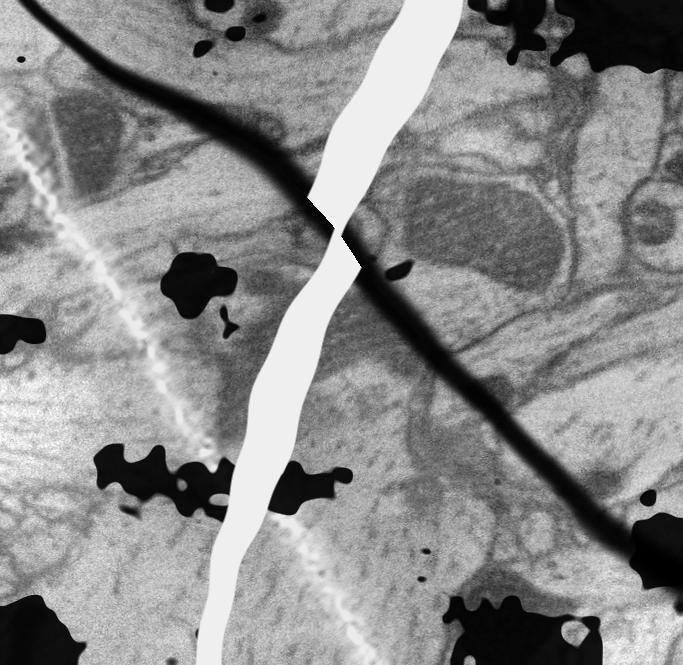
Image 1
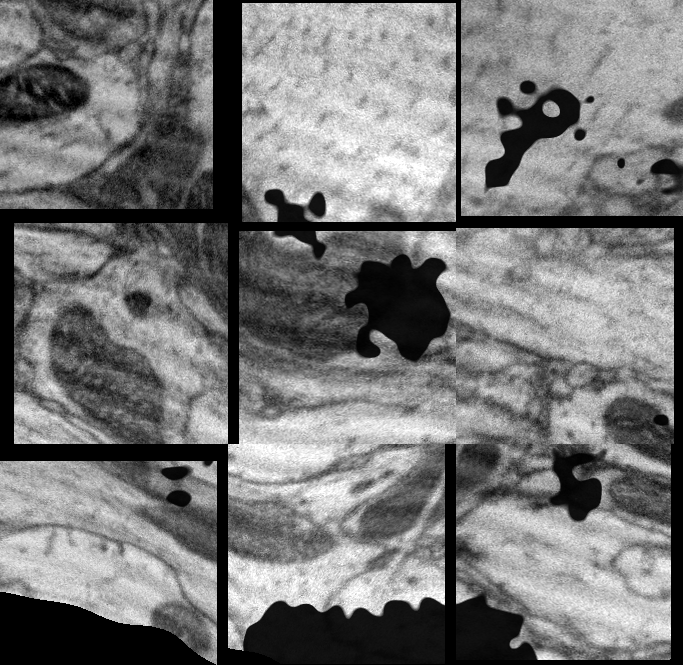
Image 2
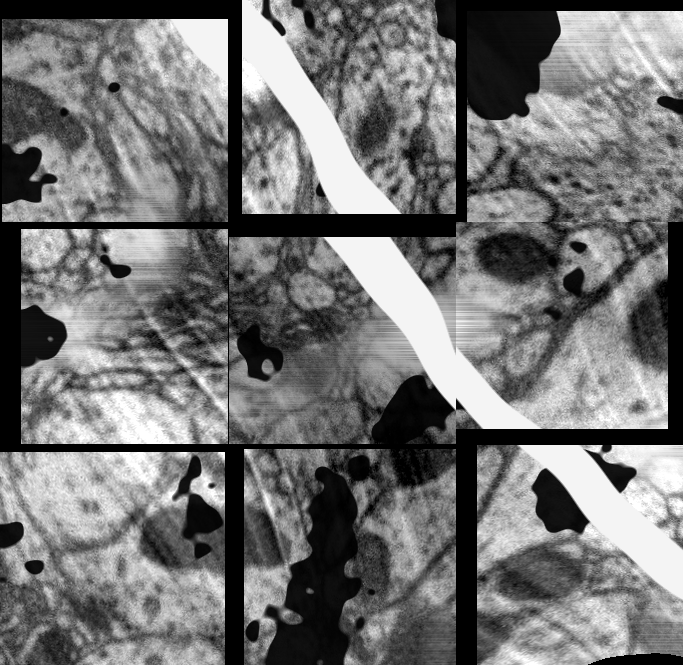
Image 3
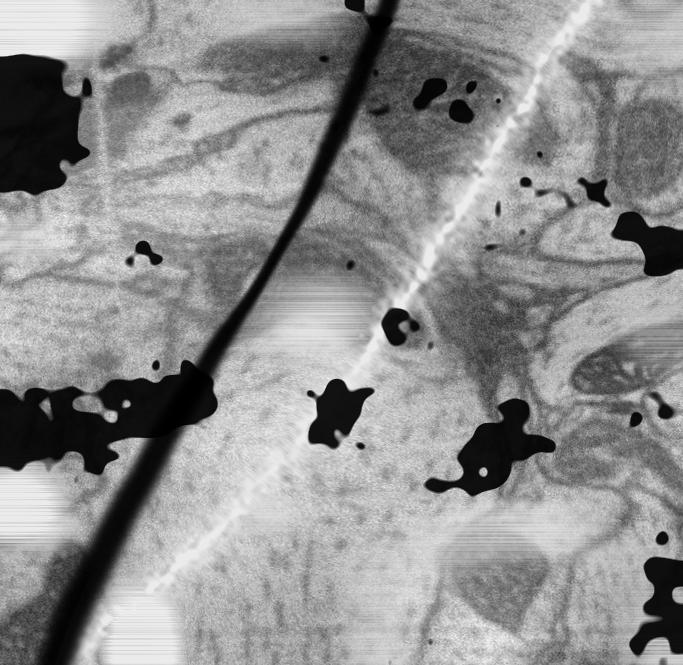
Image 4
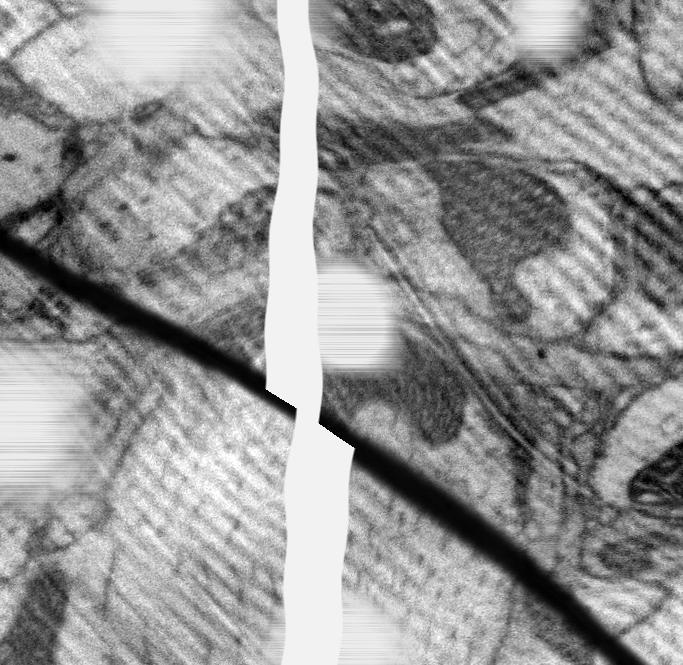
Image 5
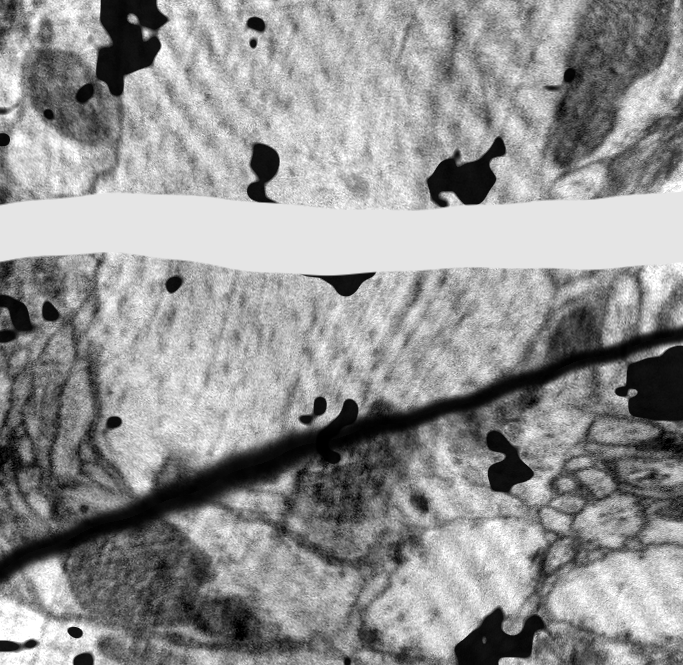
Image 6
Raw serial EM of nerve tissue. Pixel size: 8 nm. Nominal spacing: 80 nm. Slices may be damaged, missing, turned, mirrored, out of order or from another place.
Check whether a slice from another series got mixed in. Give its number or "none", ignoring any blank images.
3

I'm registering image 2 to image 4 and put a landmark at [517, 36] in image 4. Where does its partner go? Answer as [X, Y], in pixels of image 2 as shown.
[49, 432]

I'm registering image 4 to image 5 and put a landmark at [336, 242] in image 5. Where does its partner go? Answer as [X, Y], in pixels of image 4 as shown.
[290, 172]

